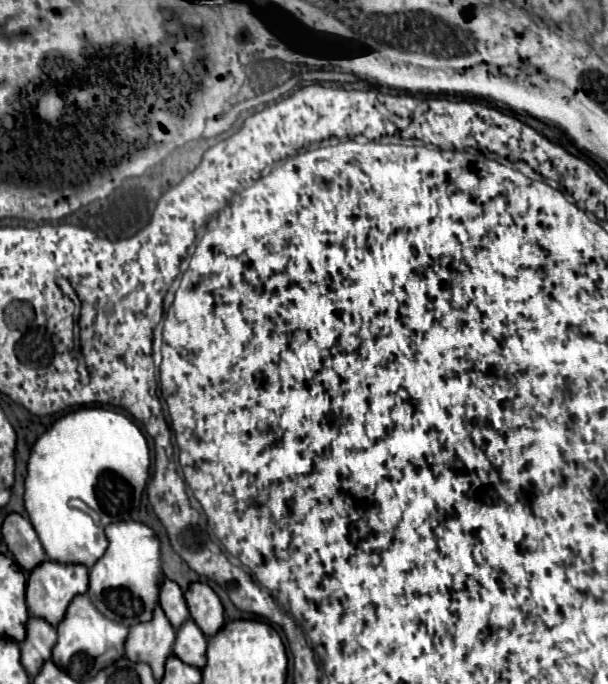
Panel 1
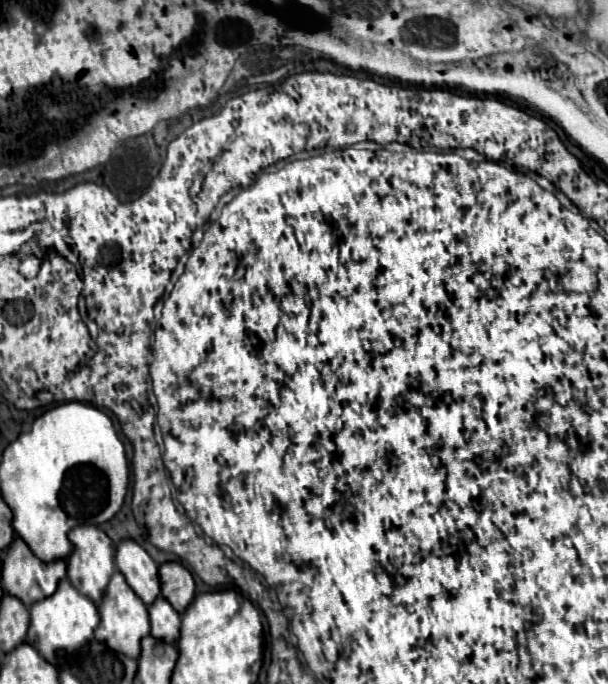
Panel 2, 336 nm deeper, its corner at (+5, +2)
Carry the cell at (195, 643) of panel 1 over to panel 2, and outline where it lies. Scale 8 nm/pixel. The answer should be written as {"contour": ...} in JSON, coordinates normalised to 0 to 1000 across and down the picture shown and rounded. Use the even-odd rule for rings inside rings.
{"contour":[[[262,871],[258,880],[252,880],[252,886],[245,886],[245,901],[248,901],[248,930],[278,942],[291,942],[298,927],[294,924],[298,901],[268,871]]]}

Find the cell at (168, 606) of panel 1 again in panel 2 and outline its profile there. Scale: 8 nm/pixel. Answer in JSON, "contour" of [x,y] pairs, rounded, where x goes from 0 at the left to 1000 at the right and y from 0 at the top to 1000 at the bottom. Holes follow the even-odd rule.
{"contour":[[[202,789],[192,798],[192,830],[206,839],[206,848],[219,860],[219,865],[248,886],[265,868],[262,830],[248,819],[248,813],[219,789]]]}

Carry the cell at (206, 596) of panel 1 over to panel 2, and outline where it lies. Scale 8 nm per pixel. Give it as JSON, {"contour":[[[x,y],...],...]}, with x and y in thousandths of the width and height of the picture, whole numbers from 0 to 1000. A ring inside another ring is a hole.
{"contour":[[[275,822],[262,830],[262,848],[265,848],[268,874],[294,898],[301,898],[308,886],[321,877],[321,848],[314,836],[291,822]]]}

